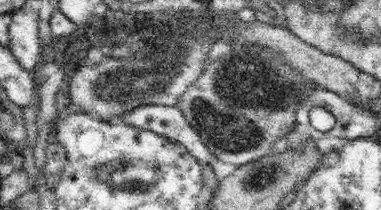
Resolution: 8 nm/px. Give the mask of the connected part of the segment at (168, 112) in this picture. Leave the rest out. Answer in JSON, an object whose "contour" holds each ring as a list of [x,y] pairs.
{"contour":[[[178,104],[176,106],[144,106],[136,108],[130,112],[124,122],[134,124],[144,130],[152,130],[160,136],[166,136],[168,140],[180,142],[190,156],[200,164],[200,166],[212,166],[218,158],[208,150],[204,144],[202,136],[194,130],[194,126],[186,120],[186,116],[180,112]]]}

